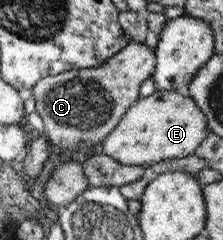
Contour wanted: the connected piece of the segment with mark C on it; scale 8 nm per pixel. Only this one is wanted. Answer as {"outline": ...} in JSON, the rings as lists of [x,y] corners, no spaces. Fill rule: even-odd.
{"outline":[[[131,42],[112,56],[98,68],[66,70],[54,76],[44,76],[30,88],[30,95],[34,99],[34,109],[44,123],[42,134],[48,137],[52,145],[61,149],[79,150],[99,146],[102,139],[115,127],[125,114],[126,108],[132,106],[138,98],[140,83],[151,76],[155,65],[154,49],[148,48],[143,42]]]}

